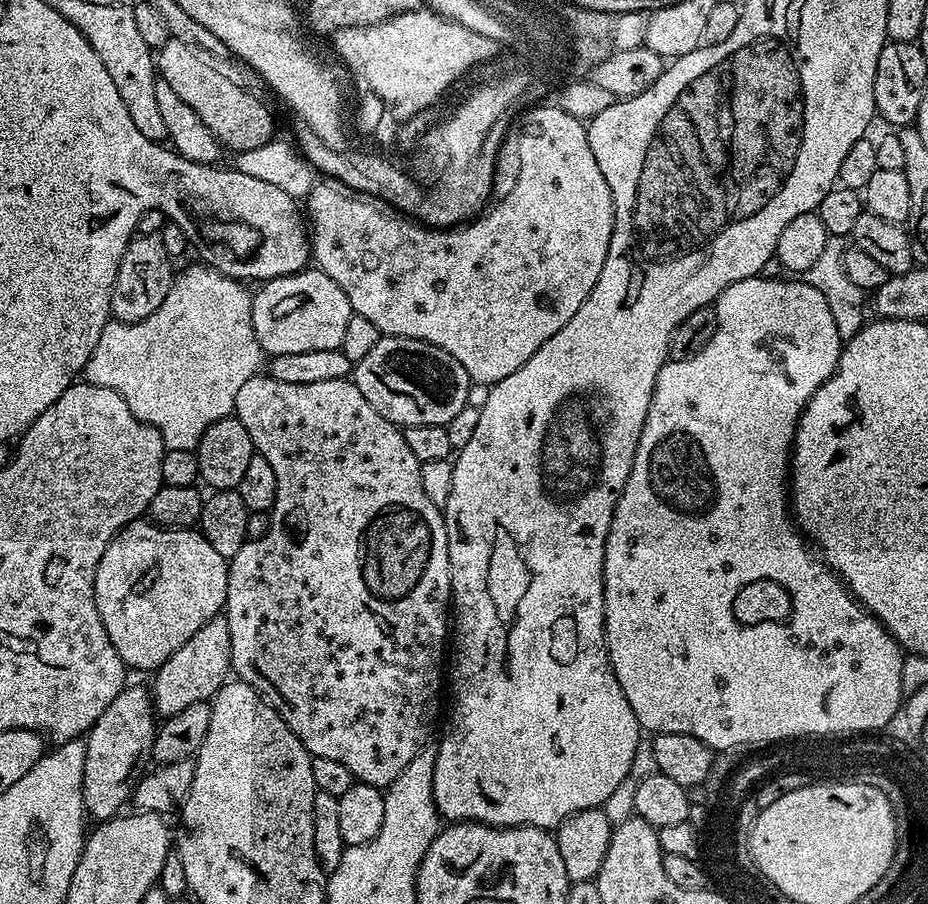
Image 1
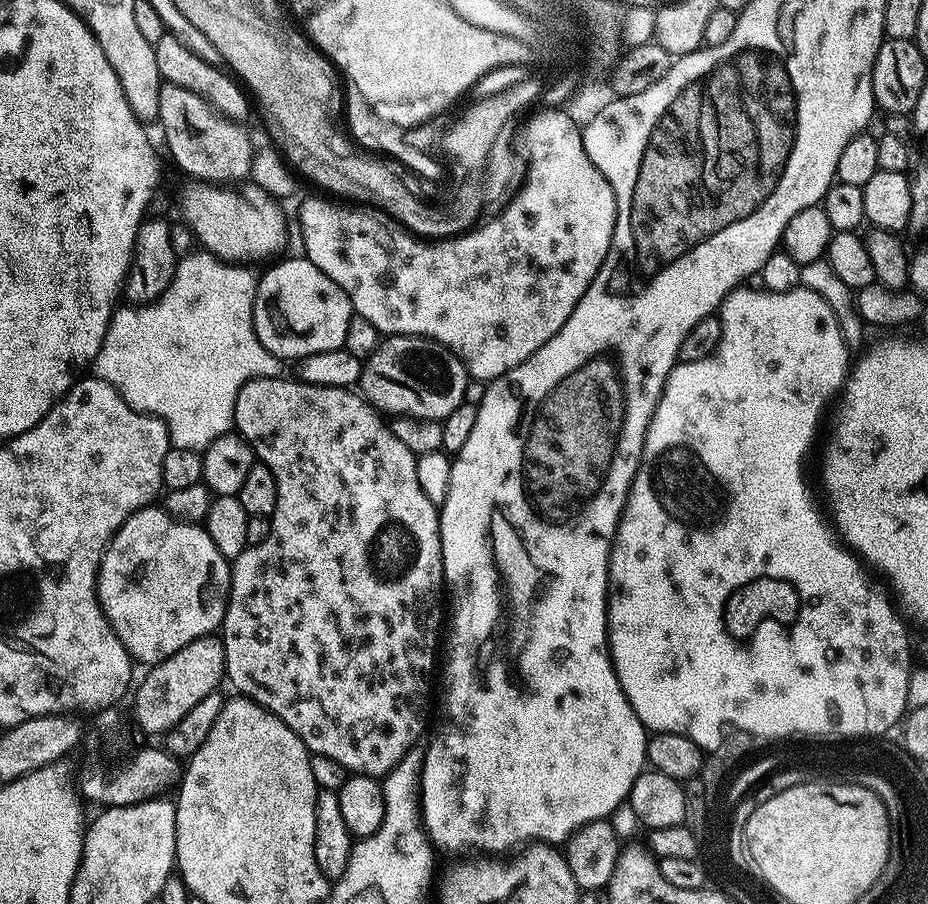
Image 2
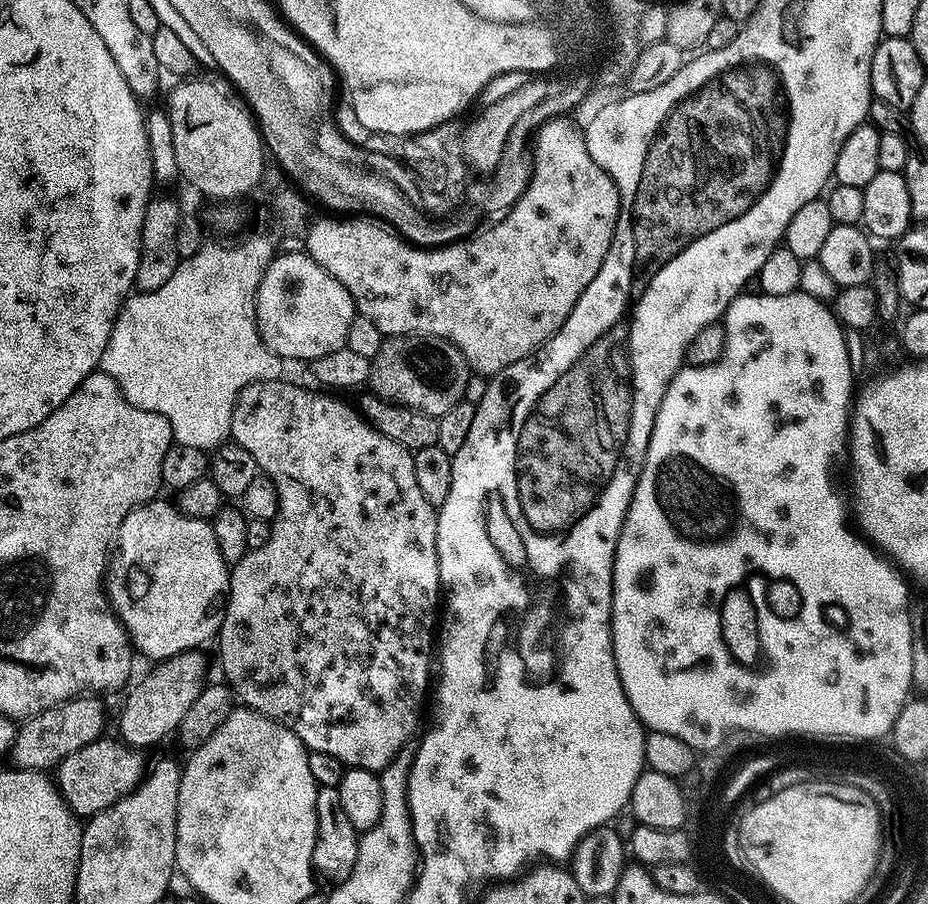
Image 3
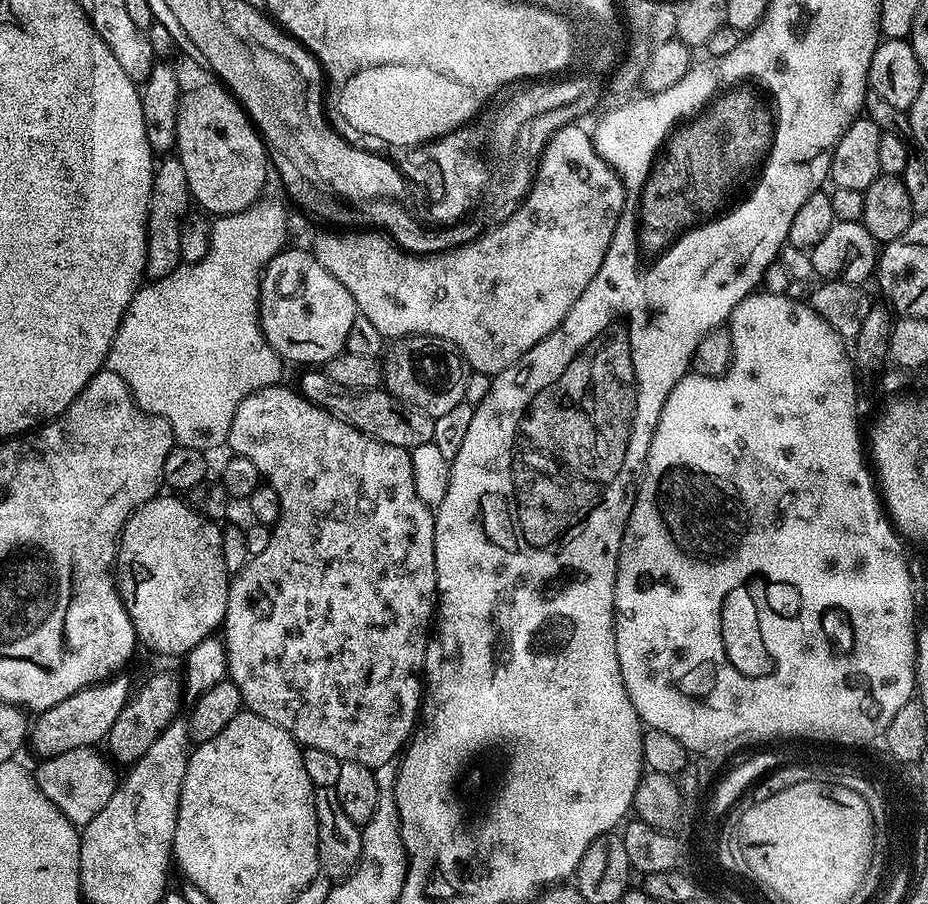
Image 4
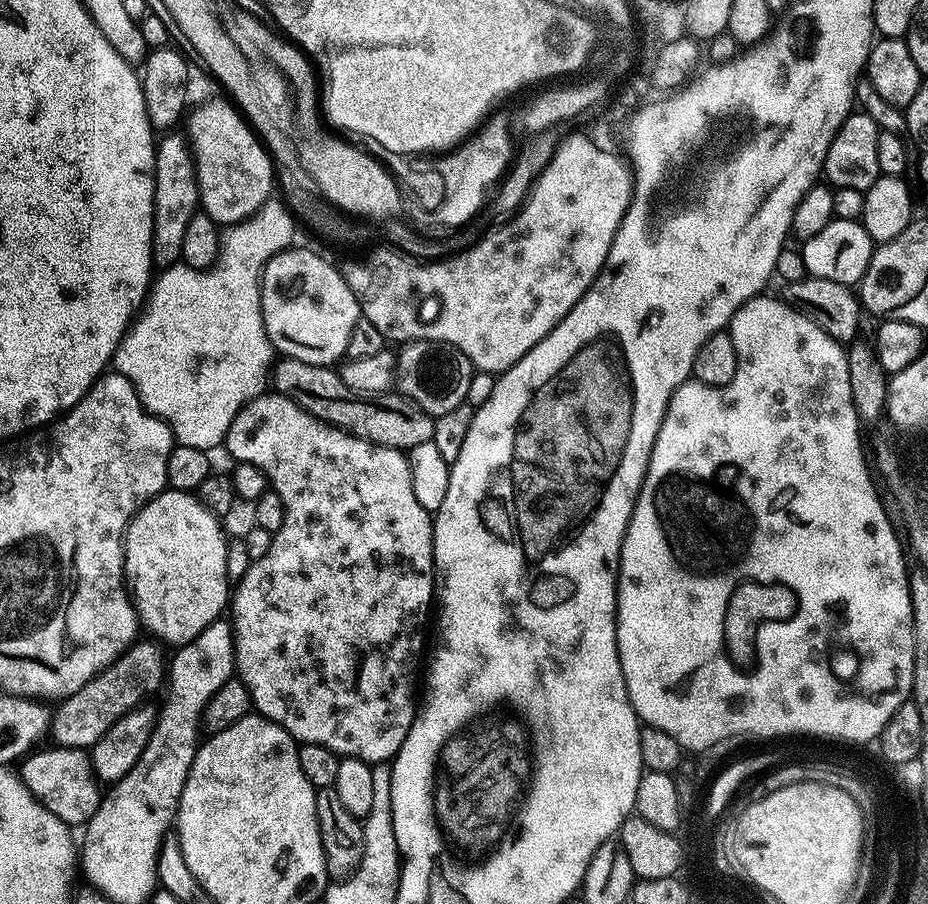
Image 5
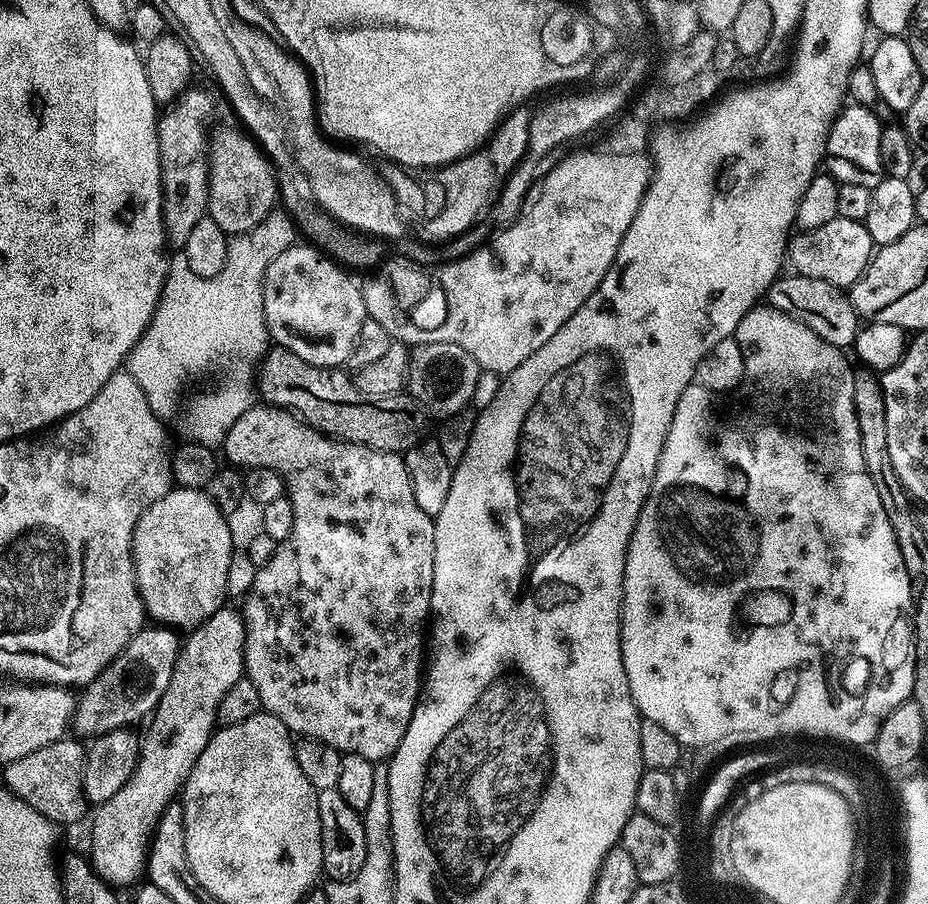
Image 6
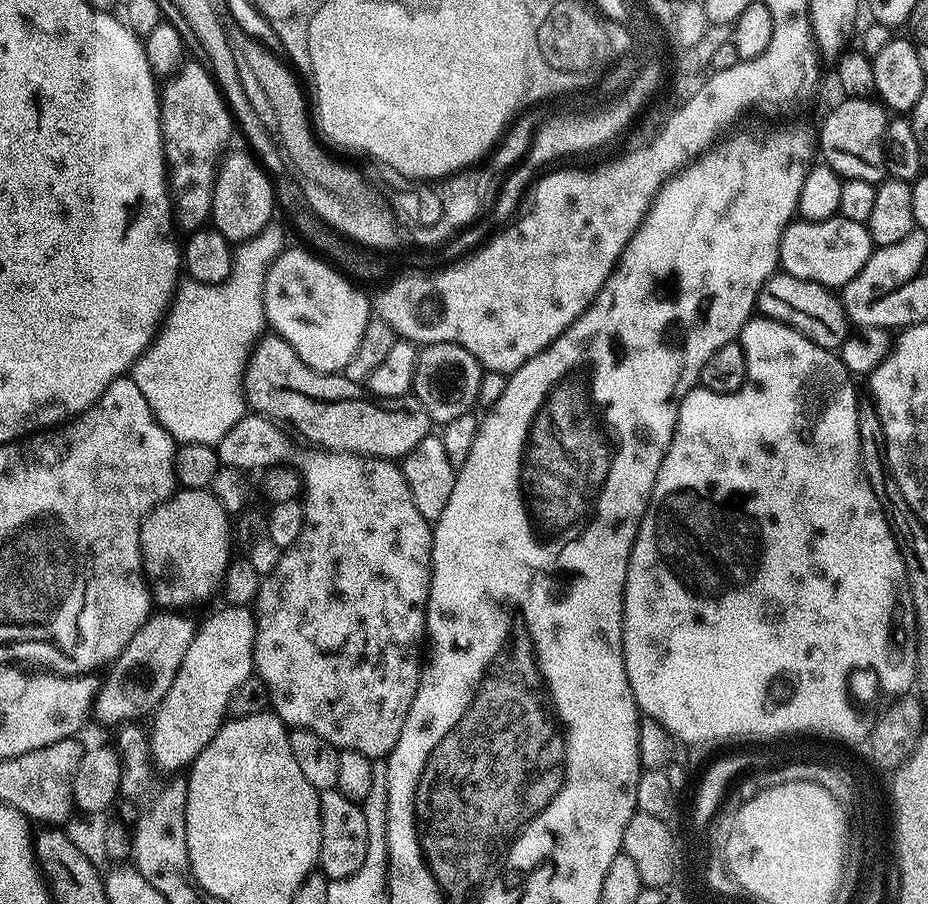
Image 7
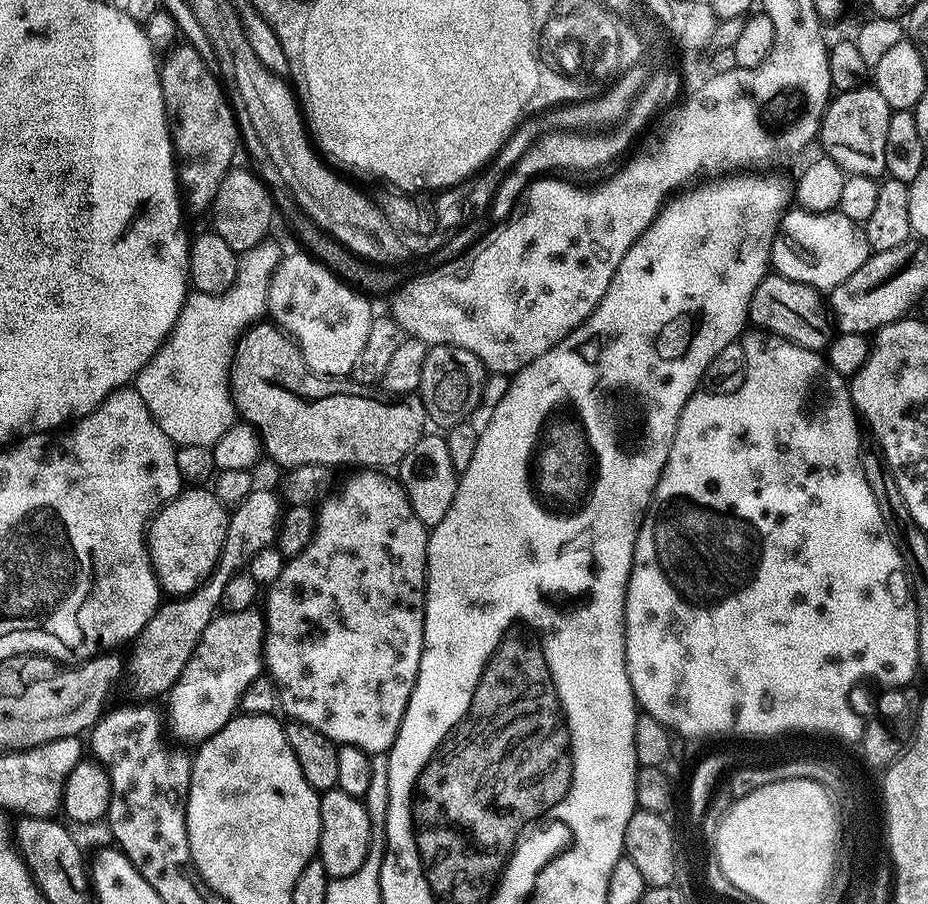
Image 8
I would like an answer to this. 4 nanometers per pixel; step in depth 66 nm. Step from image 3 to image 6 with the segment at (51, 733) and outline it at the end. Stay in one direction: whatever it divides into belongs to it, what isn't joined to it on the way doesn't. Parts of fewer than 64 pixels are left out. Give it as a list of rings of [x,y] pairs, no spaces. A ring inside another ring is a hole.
[[[166,626],[141,628],[140,633],[129,642],[128,647],[120,651],[118,658],[114,658],[114,662],[106,665],[90,683],[83,685],[81,692],[84,693],[75,701],[70,719],[71,731],[76,731],[77,733],[73,733],[80,738],[85,738],[84,736],[95,738],[105,736],[107,732],[113,732],[116,728],[128,728],[134,720],[143,721],[151,717],[156,711],[162,694],[166,694],[166,686],[170,686],[170,674],[174,674],[174,662],[177,654],[180,653],[182,643],[181,637],[176,636],[179,635]]]

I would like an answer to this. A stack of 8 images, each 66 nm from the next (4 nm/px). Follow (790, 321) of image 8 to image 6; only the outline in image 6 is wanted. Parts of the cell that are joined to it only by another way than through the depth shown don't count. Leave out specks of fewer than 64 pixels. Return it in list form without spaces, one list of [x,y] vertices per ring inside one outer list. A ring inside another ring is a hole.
[[[799,274],[785,275],[775,286],[768,289],[766,300],[771,307],[790,314],[798,322],[810,326],[818,338],[830,342],[835,348],[848,350],[855,345],[856,334],[862,324],[852,304],[852,297],[847,291],[822,278],[810,278]]]

